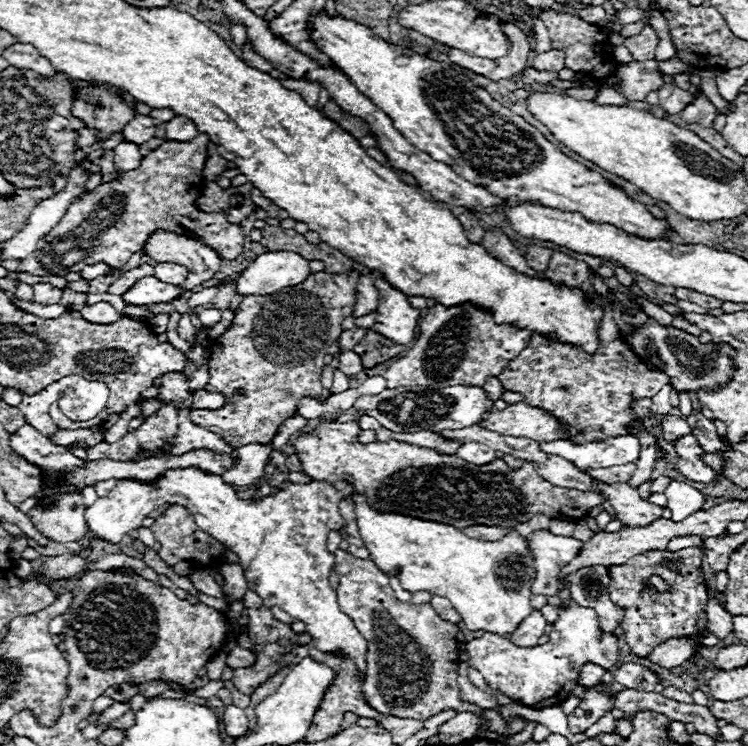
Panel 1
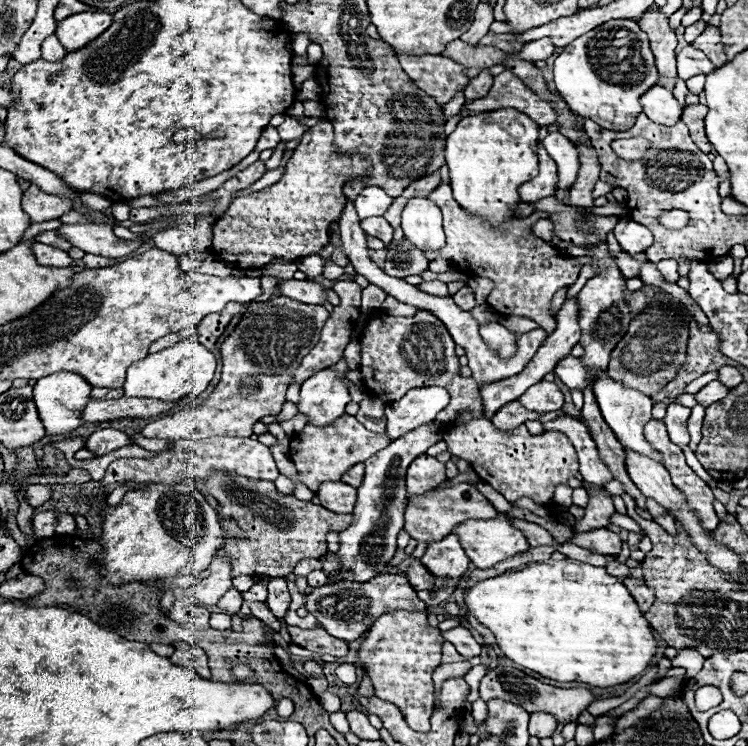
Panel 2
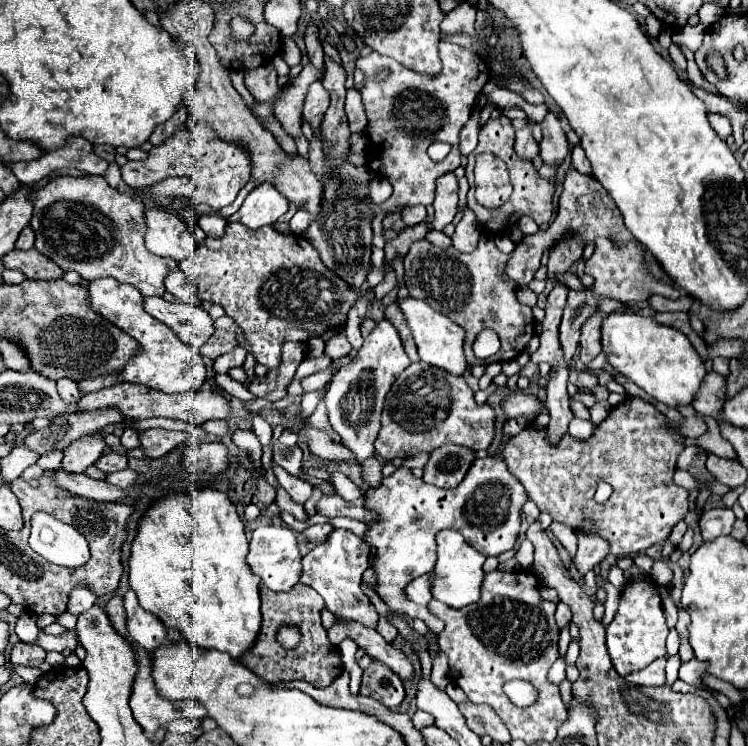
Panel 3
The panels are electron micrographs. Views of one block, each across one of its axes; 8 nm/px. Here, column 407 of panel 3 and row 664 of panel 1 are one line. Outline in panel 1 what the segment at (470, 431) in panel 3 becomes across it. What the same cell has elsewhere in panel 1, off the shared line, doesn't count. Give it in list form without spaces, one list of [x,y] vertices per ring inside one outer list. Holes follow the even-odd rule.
[[[336,550],[334,570],[340,578],[340,584],[336,588],[338,606],[354,620],[356,628],[368,640],[368,678],[362,690],[368,696],[370,706],[374,710],[398,718],[416,718],[416,720],[428,720],[444,710],[474,712],[482,716],[480,706],[466,704],[460,698],[460,688],[458,688],[460,660],[458,660],[458,640],[456,640],[458,628],[454,624],[442,620],[430,604],[416,606],[412,602],[400,602],[388,584],[388,574],[378,570],[372,560],[358,560],[344,550]]]

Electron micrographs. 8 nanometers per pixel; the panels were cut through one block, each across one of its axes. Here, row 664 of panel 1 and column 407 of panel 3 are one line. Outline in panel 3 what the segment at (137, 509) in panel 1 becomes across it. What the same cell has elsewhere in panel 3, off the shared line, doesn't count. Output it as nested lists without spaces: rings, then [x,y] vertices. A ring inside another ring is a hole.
[[[382,320],[366,336],[358,356],[352,358],[350,364],[342,366],[334,374],[328,386],[326,406],[328,406],[330,424],[334,432],[342,438],[342,444],[348,446],[360,462],[372,456],[374,452],[374,440],[380,430],[380,414],[384,406],[384,396],[390,390],[392,382],[402,374],[402,370],[408,364],[410,364],[410,358],[406,356],[402,348],[396,328],[388,320]]]

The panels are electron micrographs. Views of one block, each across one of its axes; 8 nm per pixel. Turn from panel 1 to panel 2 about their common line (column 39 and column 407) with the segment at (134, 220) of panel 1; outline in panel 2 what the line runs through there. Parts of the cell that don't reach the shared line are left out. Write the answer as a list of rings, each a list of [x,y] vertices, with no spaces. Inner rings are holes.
[[[406,240],[396,250],[388,252],[388,258],[384,262],[384,272],[394,278],[406,278],[412,274],[420,274],[426,268],[428,268],[428,258],[420,250],[412,248]]]

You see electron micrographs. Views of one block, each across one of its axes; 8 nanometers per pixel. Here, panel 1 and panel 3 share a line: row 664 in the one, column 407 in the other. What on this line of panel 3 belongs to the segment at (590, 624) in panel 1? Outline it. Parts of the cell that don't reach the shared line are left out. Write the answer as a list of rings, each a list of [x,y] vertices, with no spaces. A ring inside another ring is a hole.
[[[488,456],[484,460],[476,460],[472,464],[472,470],[468,470],[466,478],[460,482],[460,486],[452,490],[428,486],[422,478],[414,478],[408,468],[398,468],[392,476],[384,478],[382,484],[376,490],[366,490],[364,494],[364,506],[372,512],[376,512],[376,520],[366,522],[368,530],[364,532],[362,540],[368,546],[376,548],[376,578],[380,578],[380,590],[384,590],[384,598],[388,598],[388,608],[400,610],[400,614],[410,616],[410,618],[420,618],[424,624],[434,634],[440,634],[444,630],[444,622],[434,616],[426,606],[404,606],[404,586],[412,582],[418,576],[424,576],[432,570],[436,564],[436,532],[444,528],[454,528],[458,530],[464,540],[478,550],[484,556],[500,556],[502,552],[508,552],[514,548],[514,542],[518,540],[518,520],[520,520],[520,510],[526,502],[526,490],[520,484],[518,478],[514,478],[502,458]]]

